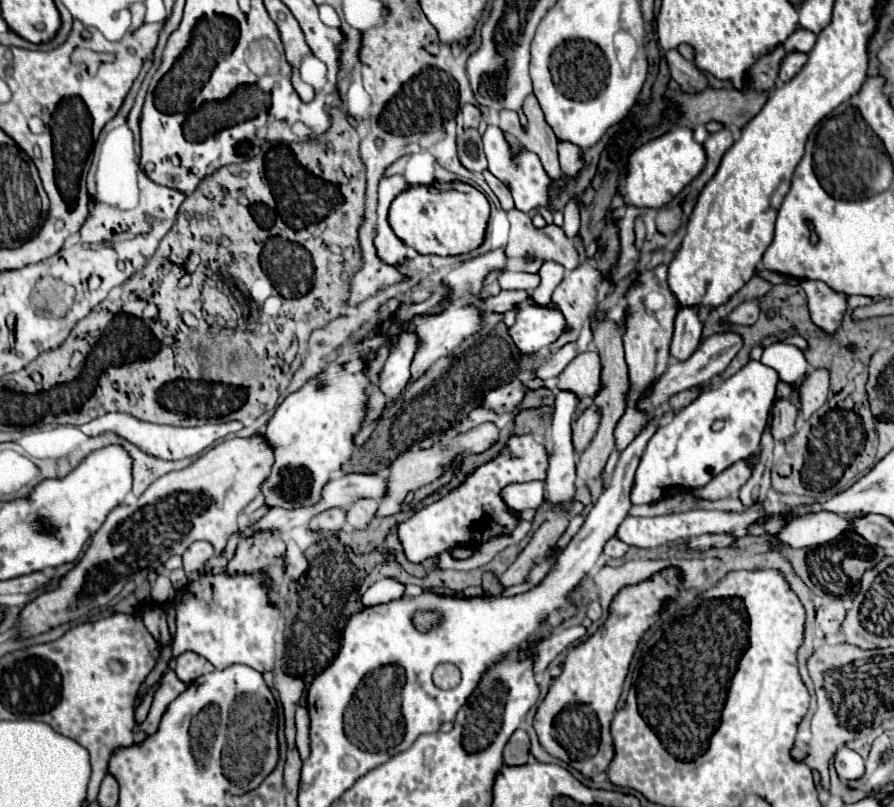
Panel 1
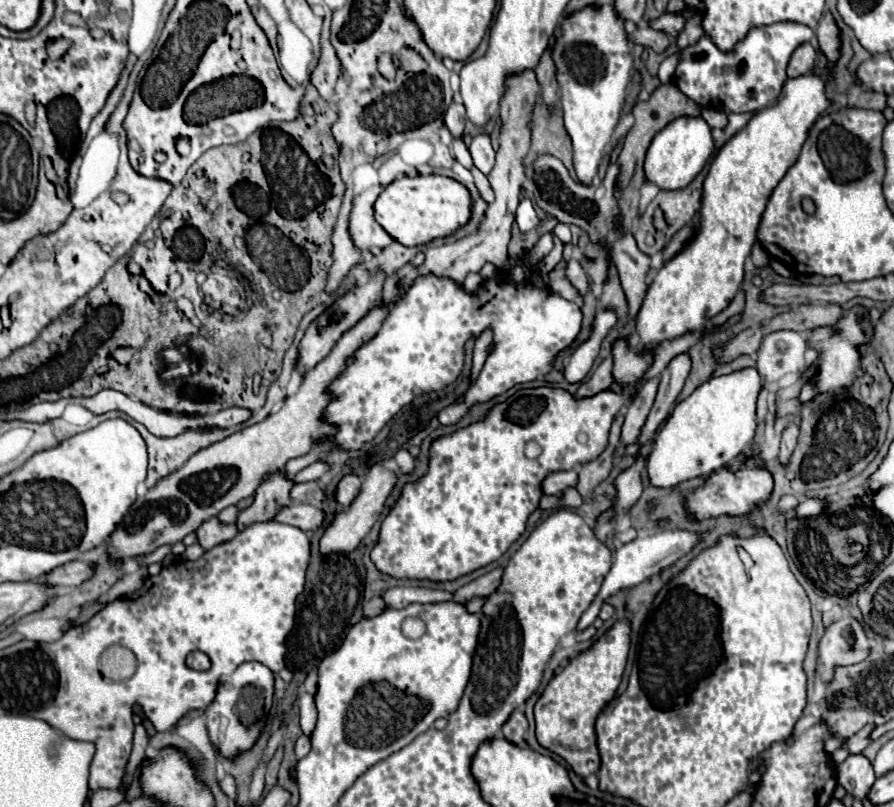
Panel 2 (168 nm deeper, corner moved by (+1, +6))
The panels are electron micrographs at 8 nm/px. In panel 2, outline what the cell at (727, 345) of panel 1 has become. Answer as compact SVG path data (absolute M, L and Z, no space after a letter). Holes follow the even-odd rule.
M648 379L644 381L644 385L640 385L640 393L636 393L636 401L632 401L626 409L626 419L622 425L622 443L618 445L616 453L622 455L624 447L634 443L652 405L654 405L654 397L656 397L656 389L658 389L658 379Z

